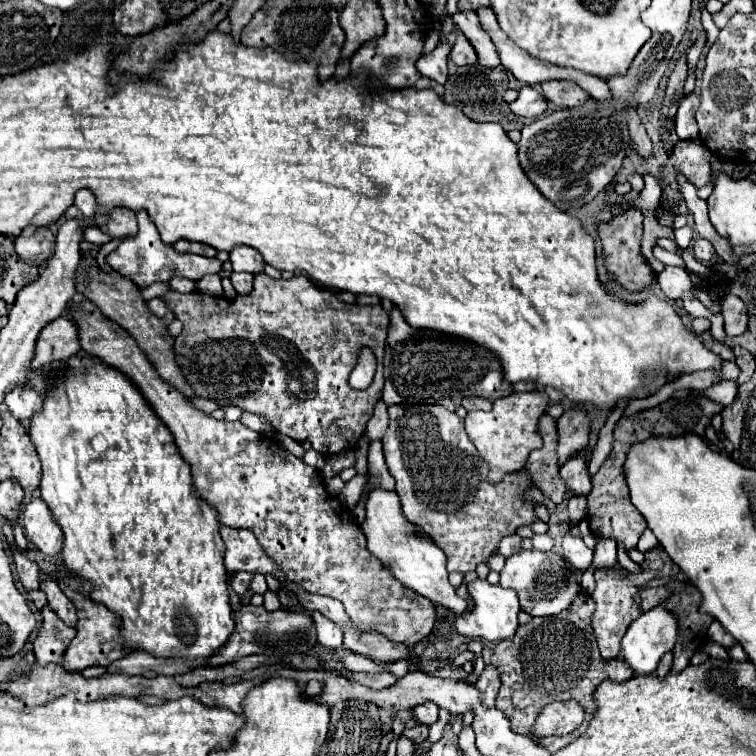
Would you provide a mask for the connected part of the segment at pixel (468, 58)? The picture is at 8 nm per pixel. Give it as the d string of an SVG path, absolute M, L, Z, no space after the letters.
M458 34L454 46L452 46L452 52L450 52L450 60L456 64L456 66L470 66L478 60L472 44L468 42L468 38L464 34Z

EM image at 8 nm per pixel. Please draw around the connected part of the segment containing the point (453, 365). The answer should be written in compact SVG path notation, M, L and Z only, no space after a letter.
M398 308L390 312L390 328L386 340L384 356L384 376L386 384L382 390L382 400L392 404L442 404L452 410L460 406L466 396L484 394L482 382L488 374L502 374L500 358L488 348L480 348L470 340L448 336L432 330L410 328Z

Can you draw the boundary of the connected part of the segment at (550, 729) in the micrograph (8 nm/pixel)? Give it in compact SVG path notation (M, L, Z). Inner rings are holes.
M552 702L540 710L534 724L534 740L574 732L584 720L584 708L576 702Z

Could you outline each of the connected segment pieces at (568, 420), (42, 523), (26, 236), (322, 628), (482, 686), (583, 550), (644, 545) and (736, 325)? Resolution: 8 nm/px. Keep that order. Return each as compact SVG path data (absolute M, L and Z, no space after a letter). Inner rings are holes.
M570 408L558 418L560 464L564 464L564 460L568 460L572 454L588 446L588 434L590 434L590 418L582 408Z
M34 498L30 504L26 504L22 524L26 538L34 544L34 548L44 552L46 556L58 554L62 550L62 528L56 524L50 508L44 504L42 498Z
M26 226L18 238L14 238L14 250L22 260L40 266L54 252L54 234L48 228Z
M314 612L312 618L314 618L314 624L316 624L318 642L320 642L322 646L328 646L328 648L338 648L338 646L342 646L344 634L342 634L342 630L340 630L336 624L332 624L332 620L328 620L328 618L322 616L320 612Z
M488 664L474 686L480 690L480 700L484 700L484 706L492 708L494 700L496 700L496 694L498 694L498 688L500 688L498 670Z
M566 534L562 540L564 558L578 570L586 570L592 564L592 550L576 534Z
M646 528L644 530L644 534L640 536L640 540L638 540L638 550L640 552L648 552L648 550L652 550L652 548L656 548L658 546L658 540L656 540L656 536L650 532L650 528Z
M726 294L722 298L722 316L724 316L724 330L728 336L740 336L748 328L748 310L746 304L734 296Z

